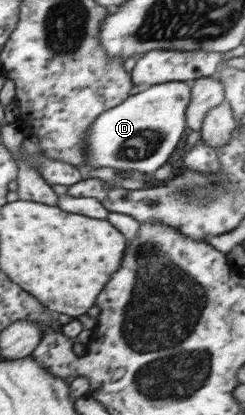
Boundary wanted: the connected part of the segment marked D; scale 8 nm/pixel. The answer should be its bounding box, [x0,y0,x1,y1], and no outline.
[86,81,193,178]

